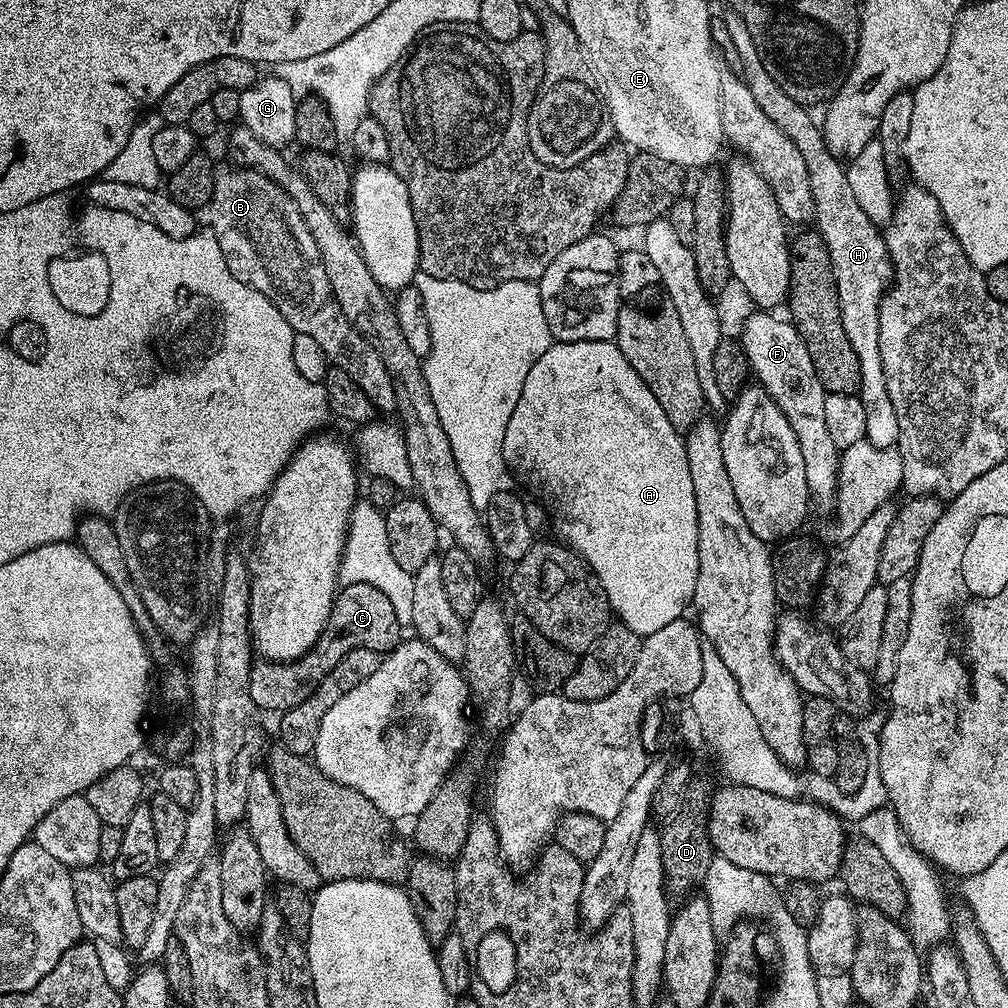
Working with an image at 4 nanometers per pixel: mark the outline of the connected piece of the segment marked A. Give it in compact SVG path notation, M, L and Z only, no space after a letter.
M587 340L586 342L553 342L530 366L526 382L522 382L522 394L518 394L518 406L506 422L506 438L502 438L502 454L509 473L512 472L532 492L537 492L548 503L550 511L556 515L556 528L560 531L559 539L576 555L581 556L592 573L600 579L604 593L619 623L625 624L641 638L670 626L670 622L681 619L689 611L694 590L698 582L698 506L694 502L694 482L690 482L690 462L684 449L685 437L666 418L658 398L650 394L650 386L638 378L638 370L626 362L622 350L612 340Z

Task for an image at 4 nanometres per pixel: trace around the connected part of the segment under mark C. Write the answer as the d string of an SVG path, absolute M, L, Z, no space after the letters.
M364 582L343 585L332 602L330 618L318 642L314 642L309 652L302 654L297 660L277 662L261 659L253 663L248 683L250 698L261 713L283 714L298 706L298 702L306 702L318 682L322 682L322 678L326 678L326 674L330 674L330 670L334 670L334 666L338 666L338 662L342 662L342 658L350 650L365 648L387 654L400 643L400 631L402 625L394 612L393 603L382 590Z

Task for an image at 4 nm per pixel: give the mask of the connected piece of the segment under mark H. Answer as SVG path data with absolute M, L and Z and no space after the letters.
M725 11L722 32L734 41L734 47L742 58L742 79L744 85L754 94L758 106L762 106L766 118L794 142L802 162L806 162L806 174L810 174L810 191L814 194L815 231L820 233L828 247L830 262L838 290L838 306L842 310L842 326L846 329L846 338L858 354L858 366L862 370L862 382L858 393L863 408L866 410L866 434L869 440L879 448L895 449L900 443L898 414L894 414L894 402L890 402L890 390L886 390L886 374L882 370L882 350L878 346L878 314L880 301L890 287L893 279L892 259L884 241L884 233L866 216L858 206L847 178L847 167L830 150L824 141L821 125L811 116L803 104L794 102L774 78L770 78L762 58L758 58L758 46L746 30L746 22L737 12Z

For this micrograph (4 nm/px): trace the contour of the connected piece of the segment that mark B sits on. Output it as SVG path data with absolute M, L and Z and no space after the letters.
M236 167L240 168L215 169L210 203L210 228L218 238L230 274L238 282L246 282L246 286L258 290L258 294L266 294L278 306L282 318L290 322L293 332L310 334L328 355L329 365L346 370L362 394L370 398L377 413L395 413L390 374L386 374L382 358L374 354L366 338L354 330L338 306L330 290L330 278L326 278L326 266L322 266L318 242L314 242L314 234L310 234L298 206L269 176L263 176L255 168Z

